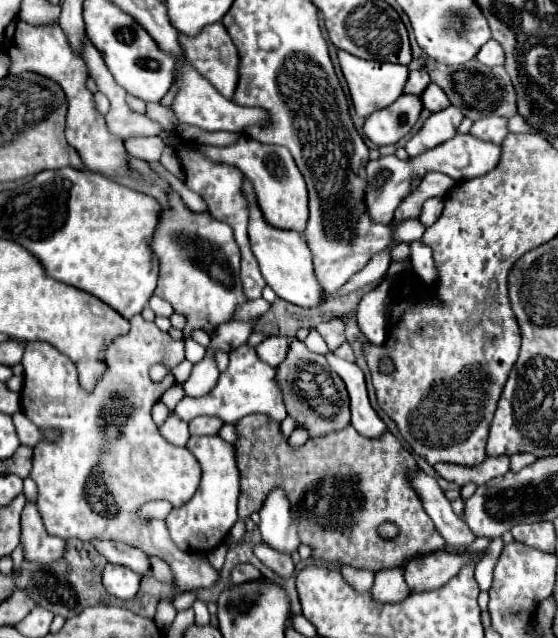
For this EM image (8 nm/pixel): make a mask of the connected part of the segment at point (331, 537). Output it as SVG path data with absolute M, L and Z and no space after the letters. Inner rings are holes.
M247 415L235 423L237 441L235 457L241 473L241 495L239 495L239 517L229 533L229 545L243 543L245 539L245 519L257 513L273 489L283 489L287 493L293 521L297 525L297 533L301 543L307 543L313 553L313 559L327 561L333 565L349 565L355 569L369 569L373 573L381 569L395 569L405 565L407 559L423 553L437 551L445 547L441 535L437 533L433 521L427 517L417 491L411 487L411 477L419 471L415 459L403 445L395 439L395 435L385 433L379 439L361 437L351 425L343 431L329 433L315 441L307 441L297 451L291 451L287 439L279 433L279 423L271 421L265 415ZM391 521L397 525L399 535L393 539L379 537L379 525Z

